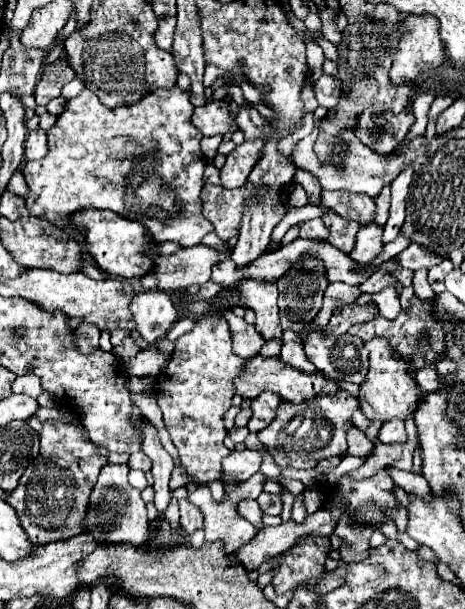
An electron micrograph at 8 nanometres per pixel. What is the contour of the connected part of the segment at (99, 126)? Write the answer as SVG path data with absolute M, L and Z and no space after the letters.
M175 86L173 90L155 90L137 104L117 106L115 110L103 106L89 90L83 90L79 96L67 100L63 114L57 116L55 126L47 130L47 156L39 162L27 162L23 168L25 184L29 188L29 212L37 218L57 222L57 226L67 230L75 228L71 216L81 210L93 208L125 214L121 164L111 158L122 159L134 155L134 149L146 148L148 153L157 152L159 178L169 182L181 202L179 212L169 216L167 240L179 242L181 246L199 244L205 234L213 232L213 226L209 226L209 222L203 218L199 204L205 170L205 156L199 146L203 134L191 124L193 104L189 102L189 96L189 92Z

